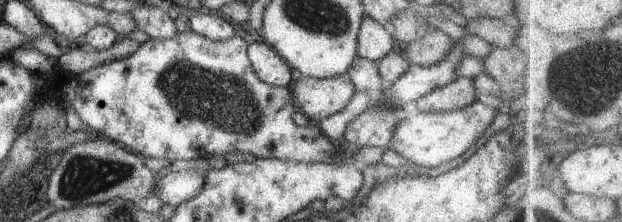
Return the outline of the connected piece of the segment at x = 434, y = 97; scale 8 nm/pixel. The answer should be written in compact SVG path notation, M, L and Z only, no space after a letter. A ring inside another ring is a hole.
M457 77L455 81L450 81L448 85L420 97L416 103L420 112L448 113L448 111L464 109L464 107L472 105L475 100L473 79Z

